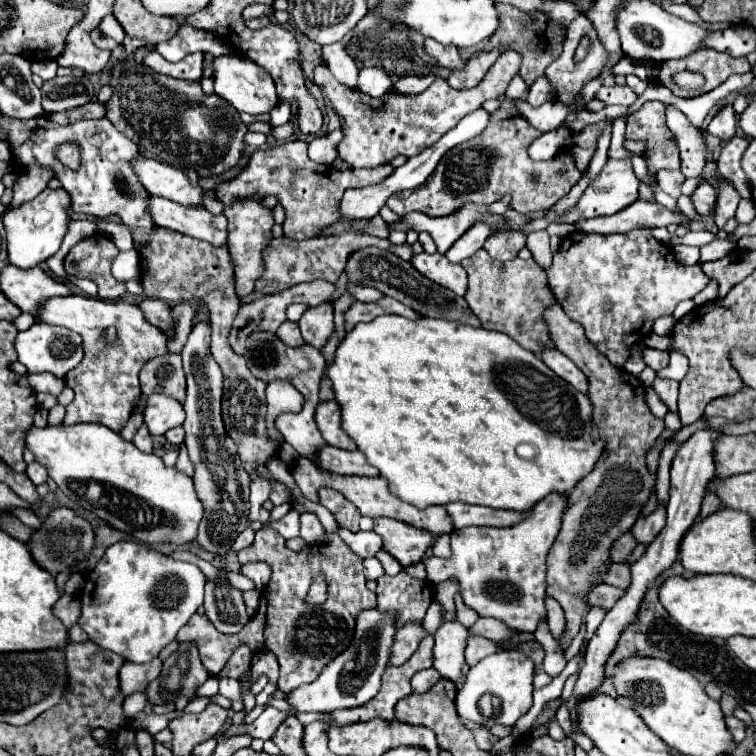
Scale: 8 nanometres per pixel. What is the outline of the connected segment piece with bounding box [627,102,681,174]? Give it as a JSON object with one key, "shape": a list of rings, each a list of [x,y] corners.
{"shape":[[[647,102],[627,118],[627,140],[645,140],[649,148],[647,168],[655,174],[661,168],[679,168],[679,150],[669,140],[671,130],[665,124],[665,104]]]}

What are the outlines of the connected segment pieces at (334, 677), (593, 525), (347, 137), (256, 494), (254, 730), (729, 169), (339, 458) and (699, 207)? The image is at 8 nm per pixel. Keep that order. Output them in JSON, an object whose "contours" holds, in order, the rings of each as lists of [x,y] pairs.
{"contours":[[[[377,608],[363,610],[357,616],[351,644],[333,662],[329,662],[329,666],[325,666],[315,682],[299,686],[287,694],[285,700],[295,710],[295,716],[301,712],[333,712],[337,708],[363,706],[369,702],[381,688],[381,674],[389,664],[389,650],[393,646],[395,632],[397,626],[393,622],[393,614],[381,614]]],[[[557,302],[545,312],[545,318],[549,322],[549,334],[555,342],[555,348],[571,358],[587,376],[587,394],[593,402],[593,422],[597,424],[601,438],[607,442],[605,452],[595,464],[593,472],[589,472],[569,494],[561,532],[547,556],[547,596],[555,598],[565,612],[567,632],[561,640],[561,646],[567,648],[573,636],[579,634],[583,618],[591,608],[587,604],[589,590],[603,582],[599,576],[605,574],[607,566],[611,564],[609,550],[613,542],[631,530],[653,494],[655,476],[649,474],[645,456],[655,438],[665,430],[665,422],[649,412],[641,380],[623,368],[613,366],[605,354],[597,352],[597,348],[587,340],[585,330],[565,316]]],[[[513,50],[503,52],[489,68],[479,86],[471,90],[453,90],[445,78],[437,78],[421,94],[397,94],[371,98],[357,88],[339,83],[327,66],[315,70],[315,84],[321,86],[336,113],[342,118],[343,140],[339,142],[339,156],[353,168],[375,168],[391,162],[395,156],[415,156],[433,146],[447,130],[451,130],[463,116],[481,108],[485,100],[505,94],[511,78],[519,72],[521,56]]],[[[257,478],[255,482],[251,482],[251,512],[249,512],[249,522],[257,520],[255,516],[259,516],[259,508],[263,506],[263,502],[269,498],[271,492],[271,482],[267,478]]],[[[267,708],[257,720],[253,720],[251,724],[243,724],[243,726],[233,726],[231,730],[235,732],[249,732],[253,738],[261,738],[261,740],[271,740],[271,736],[277,732],[277,726],[281,724],[281,720],[285,720],[289,716],[289,712],[279,712],[275,708]]],[[[735,136],[723,144],[721,154],[717,158],[717,168],[721,176],[739,192],[741,198],[751,198],[751,182],[741,168],[741,156],[749,146],[749,138]]],[[[323,446],[319,452],[319,462],[325,470],[343,476],[379,476],[379,470],[371,466],[363,452],[347,452],[333,446]]],[[[701,182],[701,184],[695,188],[695,192],[691,194],[691,200],[693,200],[693,206],[695,206],[697,214],[707,216],[707,214],[713,212],[715,202],[717,202],[715,188],[713,188],[709,182]]]]}

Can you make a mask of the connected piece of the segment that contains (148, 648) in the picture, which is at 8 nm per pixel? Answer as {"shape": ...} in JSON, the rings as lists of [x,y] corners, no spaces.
{"shape":[[[121,540],[107,548],[95,570],[85,578],[79,626],[89,634],[89,640],[97,642],[101,648],[113,650],[129,662],[151,662],[171,640],[175,640],[179,628],[201,608],[205,584],[206,577],[195,564],[173,560],[171,556],[137,542]]]}

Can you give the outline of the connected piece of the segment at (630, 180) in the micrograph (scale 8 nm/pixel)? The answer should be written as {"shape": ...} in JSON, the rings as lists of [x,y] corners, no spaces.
{"shape":[[[623,158],[623,160],[607,160],[603,170],[599,172],[599,176],[587,186],[587,190],[581,194],[579,202],[565,212],[561,218],[557,218],[555,222],[567,222],[567,224],[575,224],[581,218],[595,218],[595,216],[609,216],[609,214],[617,214],[619,210],[623,210],[625,206],[631,206],[635,200],[639,198],[639,180],[633,174],[631,168],[631,160]]]}

